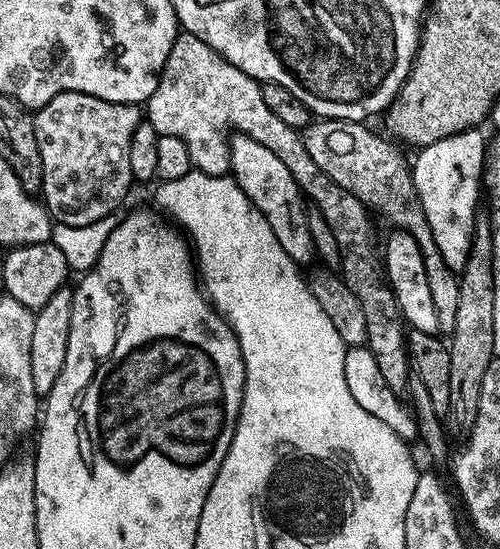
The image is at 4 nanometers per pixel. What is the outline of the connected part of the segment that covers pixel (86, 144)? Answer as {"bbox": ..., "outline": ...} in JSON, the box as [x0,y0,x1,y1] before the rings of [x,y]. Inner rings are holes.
{"bbox":[33,91,144,225],"outline":[[[75,91],[60,93],[52,97],[42,108],[33,112],[34,128],[36,129],[36,145],[40,145],[40,161],[44,165],[42,174],[42,190],[40,198],[46,204],[46,210],[50,213],[50,218],[54,223],[64,225],[92,225],[92,221],[100,221],[100,217],[115,214],[122,203],[122,198],[130,191],[132,180],[128,169],[128,145],[132,141],[132,133],[138,123],[143,122],[144,111],[136,103],[117,103],[116,101],[104,101],[100,97],[92,97],[88,93],[76,93]]]}

